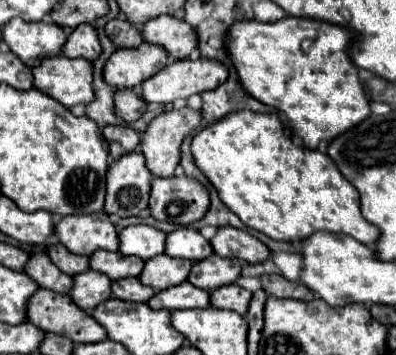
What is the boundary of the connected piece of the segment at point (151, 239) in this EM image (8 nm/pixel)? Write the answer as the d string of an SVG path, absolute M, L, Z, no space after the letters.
M129 225L121 233L121 253L135 255L141 259L151 259L155 255L165 253L167 235L151 225Z

